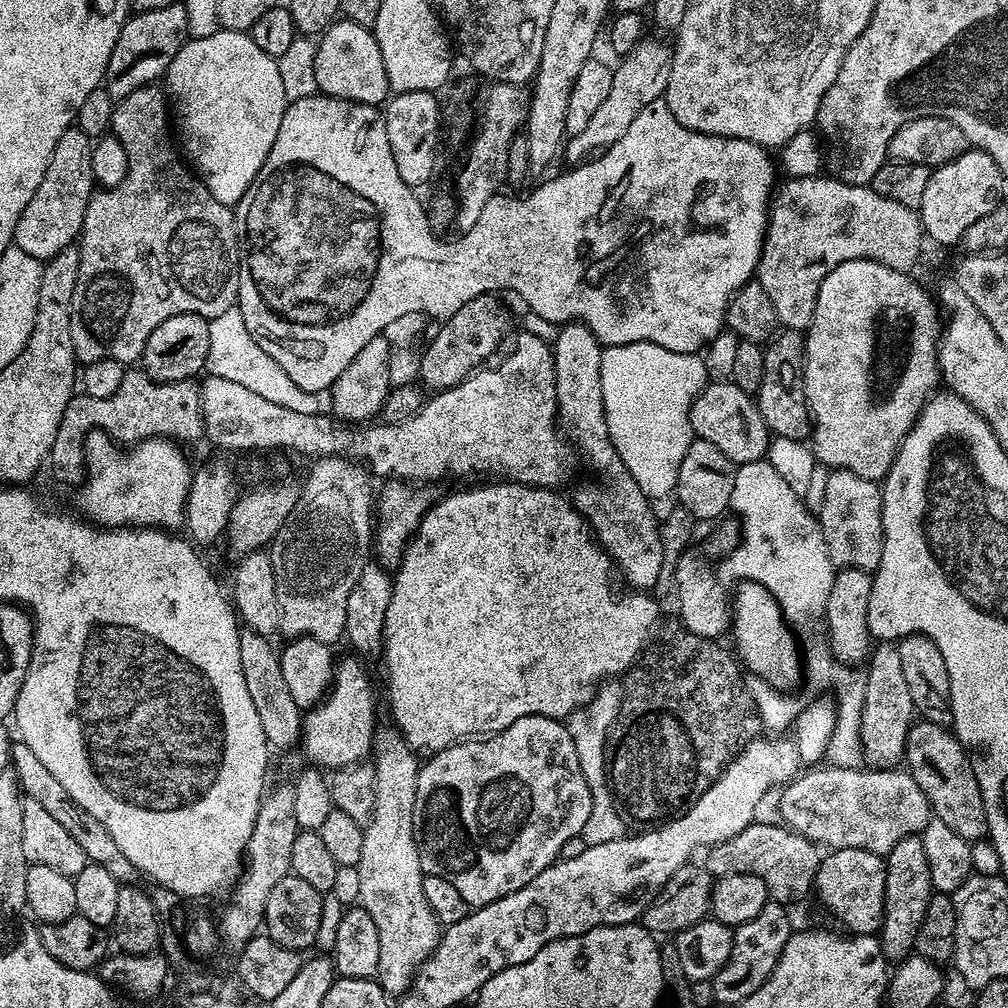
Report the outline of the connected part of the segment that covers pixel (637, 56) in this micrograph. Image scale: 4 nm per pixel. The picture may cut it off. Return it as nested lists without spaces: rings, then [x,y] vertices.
[[[645,38],[630,50],[615,65],[612,81],[610,82],[610,95],[602,101],[602,106],[590,117],[590,126],[585,126],[582,134],[571,137],[566,144],[566,156],[572,162],[580,162],[593,154],[609,148],[626,130],[630,130],[630,122],[650,106],[650,102],[661,99],[664,91],[668,89],[668,79],[672,69],[672,48],[664,45],[660,40]]]

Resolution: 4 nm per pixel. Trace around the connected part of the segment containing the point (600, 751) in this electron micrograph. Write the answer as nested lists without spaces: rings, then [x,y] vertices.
[[[604,682],[596,689],[595,696],[582,708],[576,709],[566,717],[568,733],[574,738],[574,750],[578,754],[578,766],[582,766],[582,778],[586,778],[586,786],[590,786],[590,816],[580,831],[587,846],[598,846],[602,842],[614,842],[618,837],[625,835],[625,817],[618,807],[618,801],[612,797],[609,788],[607,754],[610,751],[610,737],[616,719],[620,717],[620,707],[624,689],[619,683]]]

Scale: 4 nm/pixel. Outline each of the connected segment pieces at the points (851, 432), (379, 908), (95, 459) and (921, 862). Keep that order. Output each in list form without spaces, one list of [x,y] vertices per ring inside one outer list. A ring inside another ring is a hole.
[[[847,260],[836,266],[830,274],[826,274],[826,278],[820,284],[814,314],[808,323],[804,338],[804,393],[812,415],[810,447],[815,452],[816,460],[829,469],[845,468],[867,480],[883,481],[898,454],[900,443],[914,426],[914,422],[920,416],[925,404],[937,391],[936,383],[938,385],[941,383],[942,377],[940,364],[936,360],[936,350],[942,331],[942,312],[933,293],[929,289],[927,292],[918,281],[911,280],[912,278],[907,272],[899,272],[873,260]]]
[[[377,727],[372,737],[372,752],[376,760],[372,764],[374,772],[374,810],[368,823],[363,825],[362,852],[360,861],[354,867],[356,880],[360,883],[359,903],[374,918],[378,926],[378,970],[375,979],[379,980],[389,997],[399,998],[409,991],[419,965],[430,958],[430,954],[440,941],[442,926],[422,894],[422,882],[426,873],[420,868],[420,859],[414,838],[414,794],[418,786],[417,753],[408,747],[399,731],[391,727]]]
[[[90,432],[84,440],[86,475],[76,496],[79,515],[97,526],[179,529],[185,523],[187,491],[194,471],[183,451],[177,441],[163,438],[141,440],[125,450],[106,433]]]
[[[919,835],[902,838],[902,842],[898,842],[898,846],[894,846],[894,850],[888,852],[884,864],[885,908],[878,939],[889,962],[903,962],[913,955],[922,918],[926,918],[926,906],[934,894],[930,882],[930,866],[926,862],[926,850]]]

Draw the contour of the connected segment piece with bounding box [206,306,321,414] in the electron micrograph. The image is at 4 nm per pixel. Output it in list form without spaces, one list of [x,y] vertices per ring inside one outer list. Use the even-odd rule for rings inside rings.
[[[232,307],[222,314],[211,317],[210,354],[208,355],[207,371],[218,378],[230,378],[230,382],[238,382],[246,386],[246,390],[254,390],[262,398],[270,402],[278,402],[278,406],[286,406],[286,410],[298,410],[298,414],[317,414],[321,411],[321,397],[315,392],[302,390],[290,379],[290,374],[254,342],[250,330],[246,330],[246,318],[242,318],[239,307]]]

